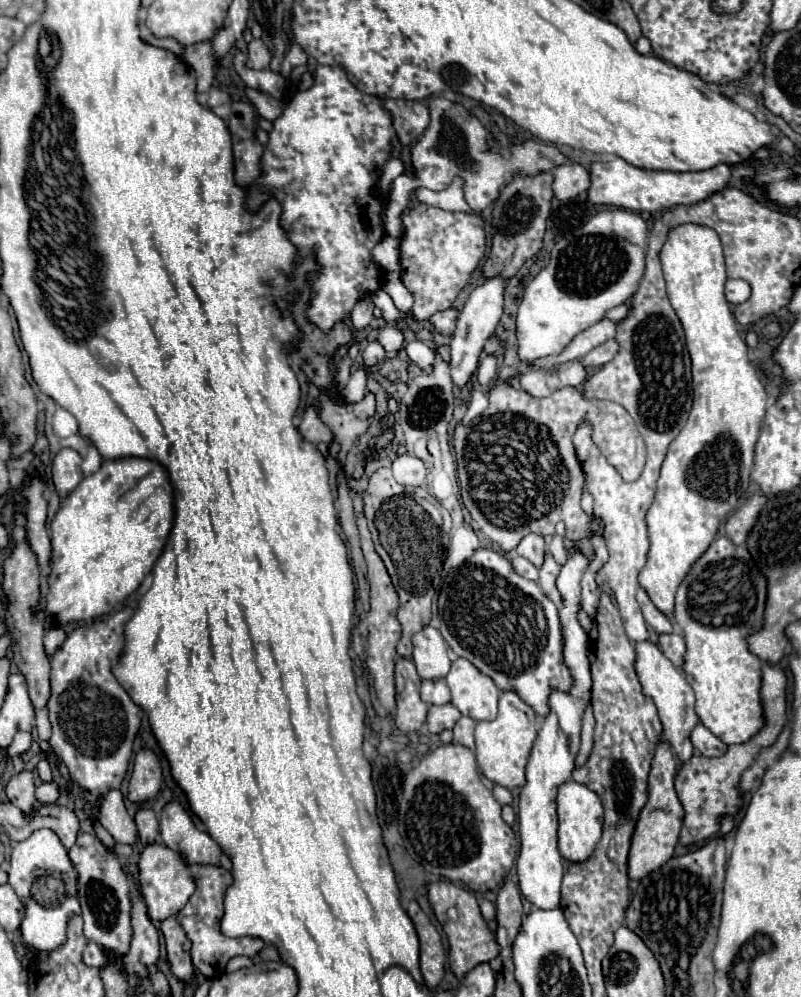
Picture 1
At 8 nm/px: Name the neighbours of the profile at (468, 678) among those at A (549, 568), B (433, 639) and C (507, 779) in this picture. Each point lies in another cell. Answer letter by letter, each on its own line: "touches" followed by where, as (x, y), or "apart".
A: apart
B: touches (449, 668)
C: touches (497, 710)

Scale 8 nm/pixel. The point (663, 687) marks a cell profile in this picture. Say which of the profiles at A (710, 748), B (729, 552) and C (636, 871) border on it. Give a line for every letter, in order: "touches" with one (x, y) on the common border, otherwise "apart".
A: touches (689, 737)
B: touches (692, 691)
C: touches (670, 748)

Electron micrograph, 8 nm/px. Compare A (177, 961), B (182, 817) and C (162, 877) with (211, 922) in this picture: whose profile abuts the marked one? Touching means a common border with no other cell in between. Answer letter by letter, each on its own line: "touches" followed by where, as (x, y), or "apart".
A: touches (188, 939)
B: touches (212, 864)
C: touches (194, 890)

